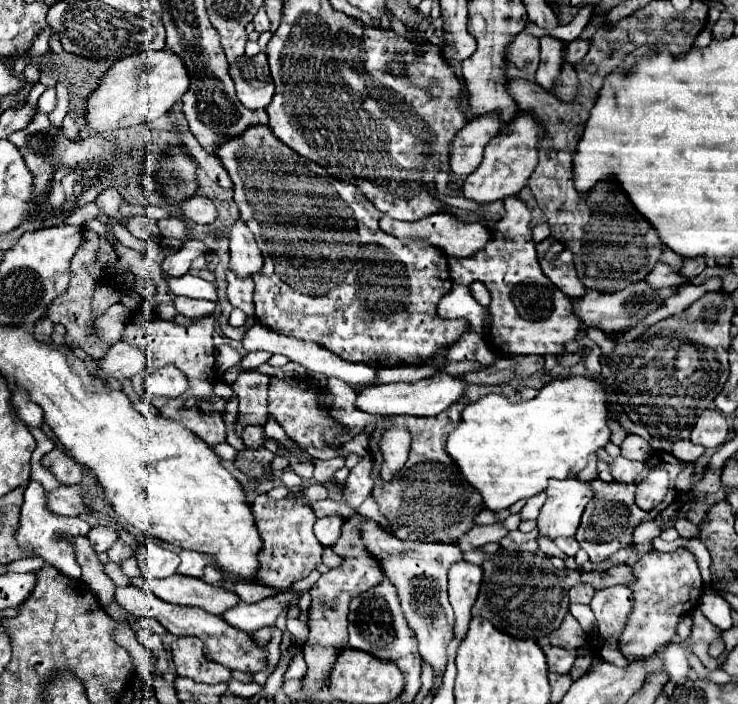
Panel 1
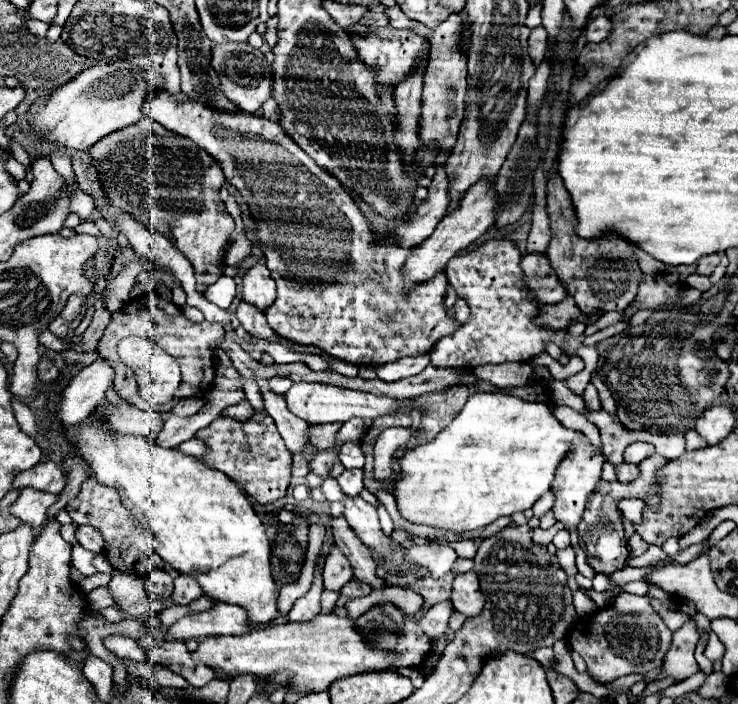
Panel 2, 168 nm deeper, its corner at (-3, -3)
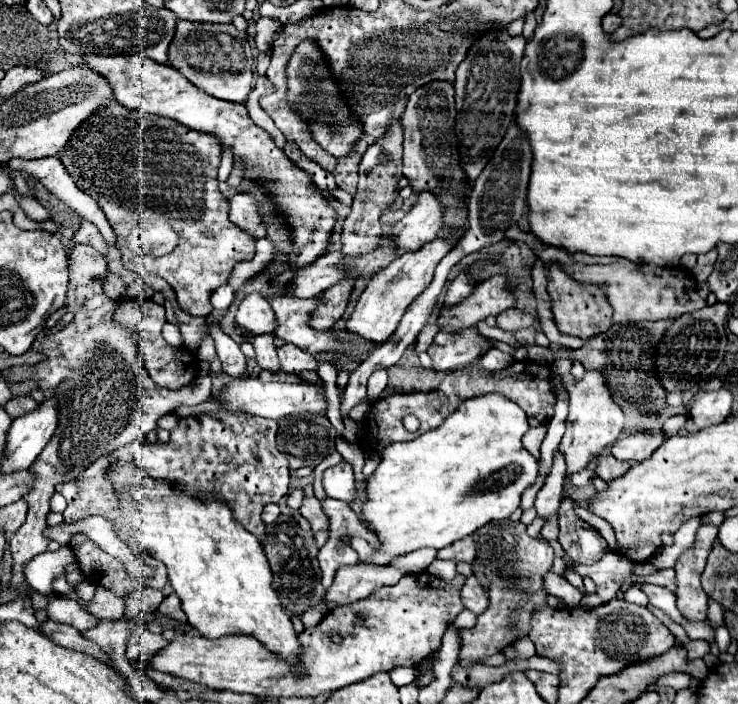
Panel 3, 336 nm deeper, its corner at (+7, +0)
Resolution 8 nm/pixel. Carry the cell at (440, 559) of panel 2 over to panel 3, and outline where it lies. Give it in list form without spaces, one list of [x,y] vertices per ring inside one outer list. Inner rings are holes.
[[[326,497],[322,501],[322,509],[330,521],[330,533],[338,533],[338,537],[344,537],[344,535],[358,535],[364,539],[374,537],[374,533],[370,533],[362,527],[362,521],[358,519],[358,515],[352,511],[352,507],[348,503]]]

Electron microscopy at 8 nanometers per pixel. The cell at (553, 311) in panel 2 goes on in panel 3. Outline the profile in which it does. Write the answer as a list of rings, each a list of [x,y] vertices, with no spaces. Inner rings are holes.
[[[506,309],[506,311],[496,315],[496,325],[504,331],[510,331],[510,333],[520,331],[522,327],[532,327],[534,321],[536,321],[536,317],[532,317],[528,313],[522,313],[518,309]]]

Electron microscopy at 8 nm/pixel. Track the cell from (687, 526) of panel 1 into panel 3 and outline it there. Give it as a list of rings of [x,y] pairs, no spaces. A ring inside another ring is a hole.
[[[608,551],[594,565],[568,565],[566,569],[572,569],[580,577],[590,577],[596,583],[598,593],[586,595],[580,601],[580,605],[588,607],[588,609],[612,601],[616,597],[616,591],[620,589],[620,585],[632,577],[632,561],[628,561],[626,557],[612,553],[612,551]]]

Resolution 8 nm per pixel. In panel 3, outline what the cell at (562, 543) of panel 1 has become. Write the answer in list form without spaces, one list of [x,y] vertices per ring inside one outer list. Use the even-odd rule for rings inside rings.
[[[552,515],[552,517],[546,519],[546,523],[542,527],[542,535],[546,539],[556,539],[558,537],[558,517],[556,515]]]

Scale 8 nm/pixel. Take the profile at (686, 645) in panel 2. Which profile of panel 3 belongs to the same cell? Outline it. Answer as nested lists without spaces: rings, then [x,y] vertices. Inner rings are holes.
[[[700,525],[696,533],[694,545],[684,551],[676,565],[676,597],[678,597],[678,609],[684,615],[684,619],[690,619],[692,623],[706,619],[708,609],[708,597],[700,585],[700,575],[706,567],[708,553],[716,541],[718,527],[714,525]]]

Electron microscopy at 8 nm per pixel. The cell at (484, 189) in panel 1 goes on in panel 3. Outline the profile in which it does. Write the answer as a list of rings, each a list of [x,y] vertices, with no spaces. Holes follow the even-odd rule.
[[[450,235],[450,239],[434,239],[430,245],[424,245],[416,253],[404,253],[388,267],[384,267],[378,275],[374,275],[366,291],[360,295],[354,311],[346,319],[346,331],[372,343],[388,341],[394,329],[398,327],[402,313],[406,313],[414,297],[418,297],[426,289],[426,285],[430,285],[434,277],[434,269],[440,263],[440,259],[450,251],[452,241],[456,241],[454,235]]]

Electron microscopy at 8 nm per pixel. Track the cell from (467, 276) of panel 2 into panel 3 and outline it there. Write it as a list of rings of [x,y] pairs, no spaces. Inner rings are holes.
[[[468,327],[458,333],[440,331],[428,347],[428,355],[434,371],[456,371],[476,363],[476,359],[490,347],[488,339],[478,335],[474,327]]]

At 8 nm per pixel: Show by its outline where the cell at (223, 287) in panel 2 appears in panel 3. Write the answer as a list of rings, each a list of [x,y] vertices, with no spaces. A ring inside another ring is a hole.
[[[222,285],[212,293],[212,307],[214,309],[228,309],[232,301],[234,301],[234,291],[230,289],[230,285]]]

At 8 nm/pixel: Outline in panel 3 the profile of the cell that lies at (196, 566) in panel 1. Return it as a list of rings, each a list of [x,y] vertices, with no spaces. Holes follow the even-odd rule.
[[[172,593],[172,595],[168,595],[164,601],[162,601],[162,605],[160,605],[160,615],[164,615],[164,617],[168,617],[168,619],[174,619],[176,623],[184,623],[186,621],[186,615],[184,615],[184,611],[180,609],[180,599],[176,597],[176,593]]]

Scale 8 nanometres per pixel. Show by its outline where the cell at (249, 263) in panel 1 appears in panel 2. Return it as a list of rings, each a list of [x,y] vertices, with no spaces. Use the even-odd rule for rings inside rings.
[[[260,262],[242,274],[242,298],[260,310],[268,308],[276,300],[276,282]]]

